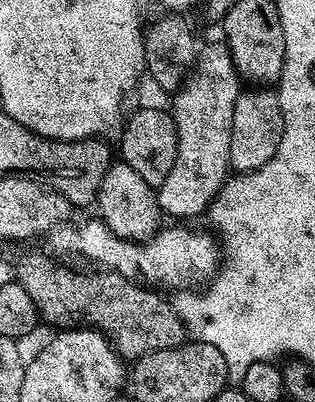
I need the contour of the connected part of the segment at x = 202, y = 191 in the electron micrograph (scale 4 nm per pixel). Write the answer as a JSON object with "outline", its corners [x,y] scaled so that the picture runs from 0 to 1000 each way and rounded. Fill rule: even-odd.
{"outline":[[[711,144],[702,159],[683,159],[673,149],[638,147],[629,167],[597,192],[584,216],[556,236],[540,276],[546,301],[559,306],[565,333],[565,383],[552,403],[552,423],[527,433],[527,453],[514,453],[508,468],[492,470],[495,515],[527,540],[533,537],[635,537],[663,525],[676,498],[698,478],[711,450],[727,445],[730,410],[730,343],[743,313],[743,264],[749,246],[768,236],[768,209],[749,187],[749,167],[733,147]]]}

